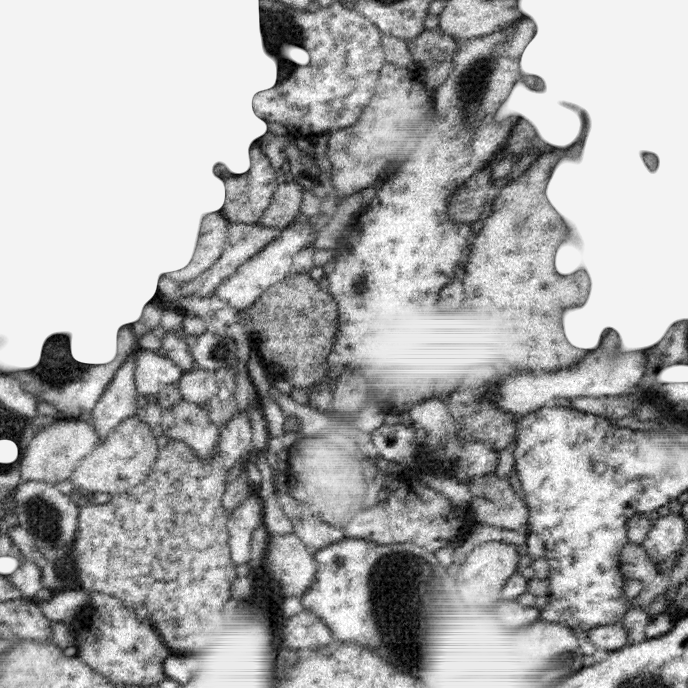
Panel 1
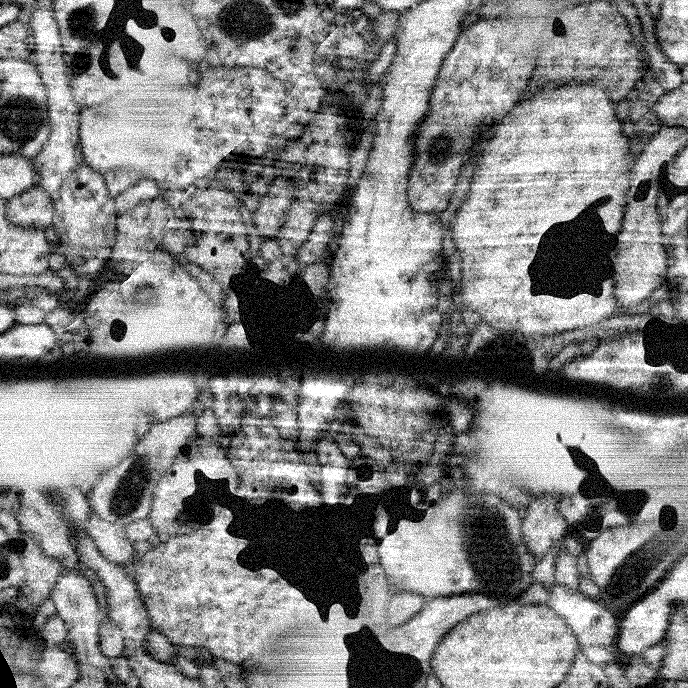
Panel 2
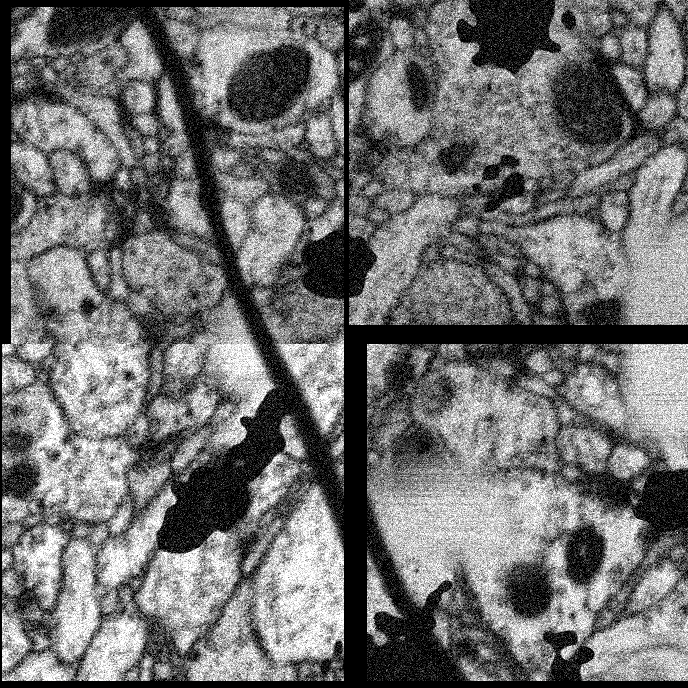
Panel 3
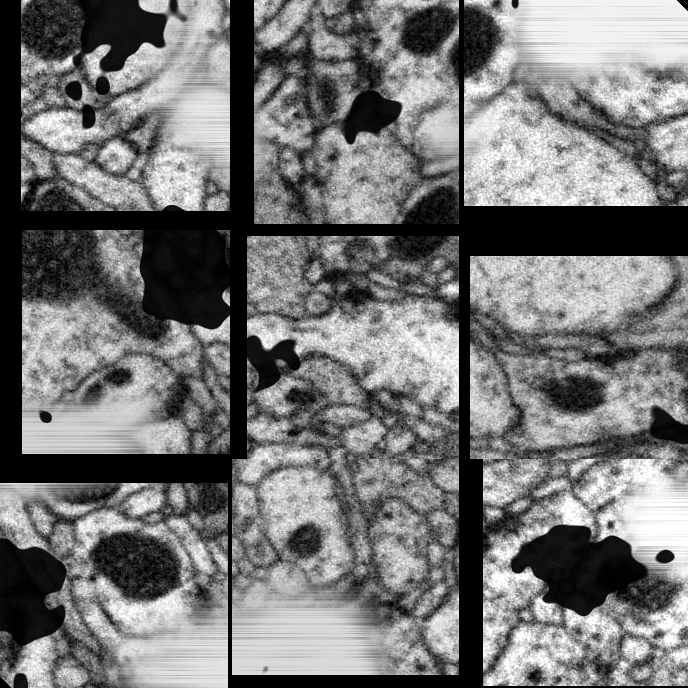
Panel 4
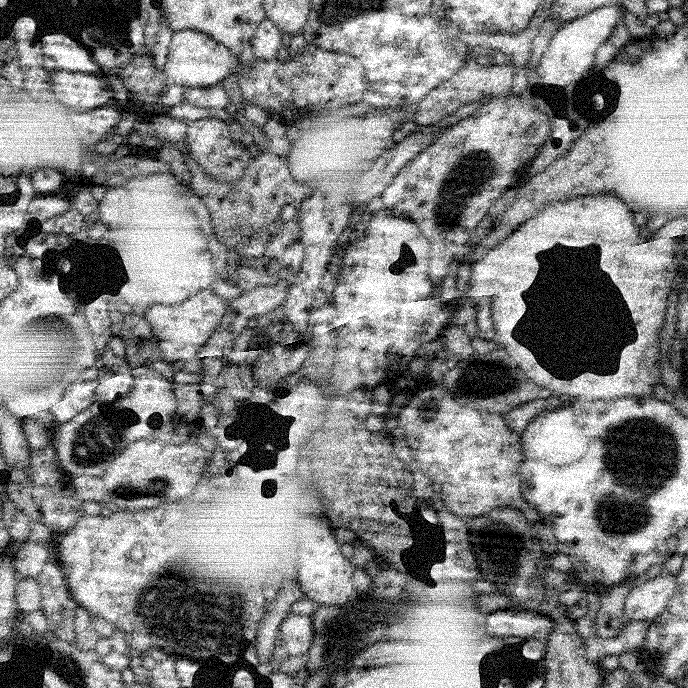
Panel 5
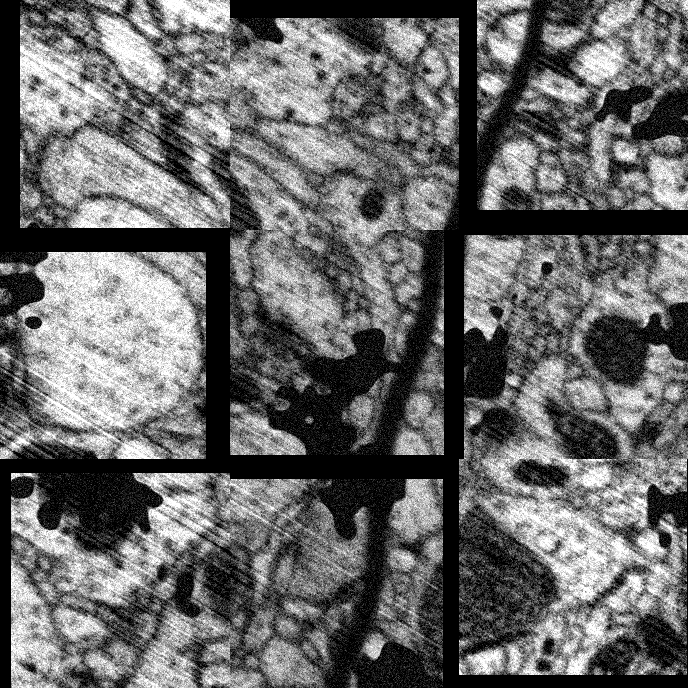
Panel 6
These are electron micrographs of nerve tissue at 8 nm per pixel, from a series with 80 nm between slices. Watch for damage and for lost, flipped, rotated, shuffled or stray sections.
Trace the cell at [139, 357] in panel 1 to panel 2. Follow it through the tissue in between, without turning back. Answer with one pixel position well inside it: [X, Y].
[176, 395]

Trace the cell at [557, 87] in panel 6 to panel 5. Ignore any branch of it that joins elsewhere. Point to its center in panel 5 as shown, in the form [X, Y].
[90, 127]

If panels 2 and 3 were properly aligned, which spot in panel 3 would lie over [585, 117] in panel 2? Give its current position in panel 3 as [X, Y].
[292, 639]

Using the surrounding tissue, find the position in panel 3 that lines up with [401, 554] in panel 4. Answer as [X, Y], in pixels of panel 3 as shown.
[156, 272]

